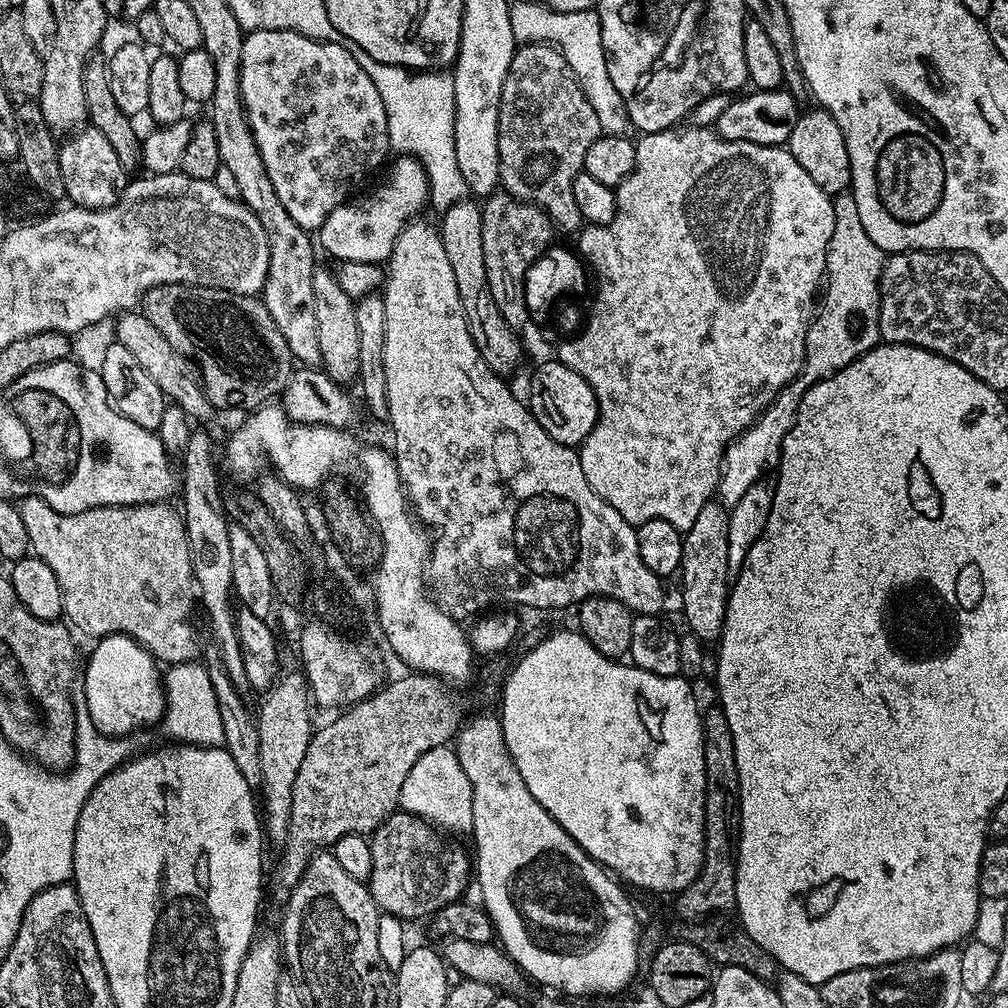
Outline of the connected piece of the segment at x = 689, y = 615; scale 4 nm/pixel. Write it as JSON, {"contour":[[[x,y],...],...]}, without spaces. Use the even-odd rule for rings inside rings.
{"contour":[[[709,502],[702,506],[698,518],[694,518],[694,526],[683,533],[682,562],[678,580],[688,584],[688,609],[684,612],[684,620],[688,628],[700,640],[719,641],[724,631],[724,615],[728,609],[730,579],[727,574],[729,557],[729,509],[719,502]]]}

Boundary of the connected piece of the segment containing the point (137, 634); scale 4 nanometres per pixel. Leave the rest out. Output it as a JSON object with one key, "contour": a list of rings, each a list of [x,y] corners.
{"contour":[[[26,496],[18,504],[26,534],[30,534],[31,551],[39,560],[46,562],[46,566],[54,570],[54,578],[58,578],[67,623],[77,629],[80,627],[91,638],[121,632],[123,636],[134,638],[164,666],[184,664],[198,656],[196,628],[192,625],[192,611],[198,608],[192,579],[192,551],[188,549],[184,517],[172,506],[168,502],[131,504],[91,508],[61,516],[54,506],[37,496]]]}

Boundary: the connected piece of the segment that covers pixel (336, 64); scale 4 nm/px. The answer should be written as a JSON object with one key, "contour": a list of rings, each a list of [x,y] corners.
{"contour":[[[254,31],[245,35],[242,46],[242,66],[240,67],[240,89],[242,90],[242,102],[248,115],[248,125],[254,134],[254,142],[262,154],[262,162],[266,166],[266,174],[270,174],[270,182],[274,182],[274,194],[286,206],[286,214],[298,222],[305,230],[318,230],[326,222],[326,218],[338,206],[342,206],[353,195],[352,192],[384,159],[390,155],[387,132],[386,109],[382,104],[381,95],[370,80],[362,66],[355,60],[352,50],[344,44],[330,44],[323,40],[311,40],[296,31]]]}

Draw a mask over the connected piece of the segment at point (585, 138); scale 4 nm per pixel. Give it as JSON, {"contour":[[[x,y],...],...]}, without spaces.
{"contour":[[[552,44],[519,45],[502,86],[498,114],[503,191],[544,209],[557,229],[575,233],[582,221],[574,202],[574,178],[584,171],[586,150],[601,134],[598,114],[594,114],[594,106],[590,106],[564,55]]]}

